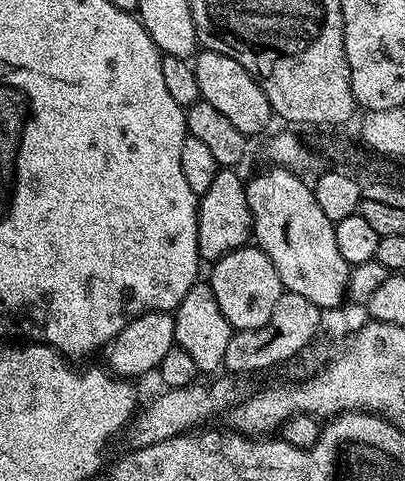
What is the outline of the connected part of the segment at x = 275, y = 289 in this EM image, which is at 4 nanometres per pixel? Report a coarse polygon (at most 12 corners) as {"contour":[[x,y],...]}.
{"contour":[[257,245],[220,257],[208,282],[235,331],[260,329],[284,294]]}

